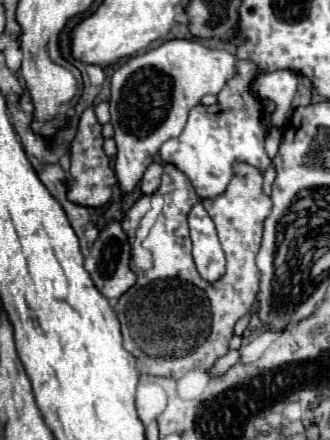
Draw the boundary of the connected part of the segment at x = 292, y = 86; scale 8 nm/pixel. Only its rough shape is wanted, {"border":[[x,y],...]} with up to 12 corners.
{"border":[[259,73],[253,91],[275,101],[271,124],[284,127],[293,113],[297,75]]}

